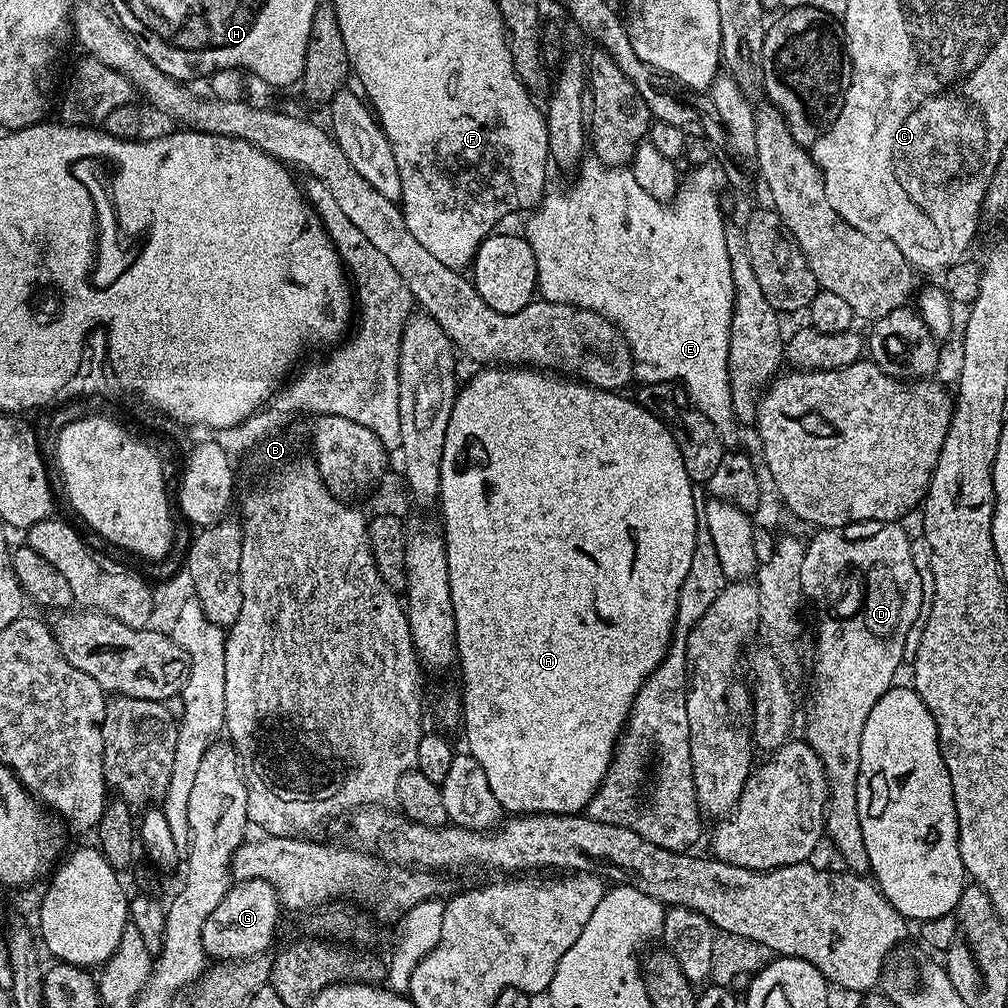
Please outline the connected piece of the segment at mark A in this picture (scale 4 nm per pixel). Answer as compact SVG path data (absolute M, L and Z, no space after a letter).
M484 366L479 369L477 376L468 380L468 385L461 387L456 394L454 410L450 410L450 422L446 426L446 442L442 446L442 462L440 463L440 498L438 509L444 519L442 535L444 538L444 553L450 570L450 598L454 606L454 622L456 623L456 658L460 668L460 680L464 683L462 691L462 729L468 739L467 751L471 753L482 766L494 798L498 798L501 809L508 814L558 814L571 816L585 811L590 798L600 788L612 765L612 755L620 739L620 731L632 709L634 698L642 686L642 682L664 660L668 646L672 643L672 627L676 625L676 610L678 594L682 590L682 582L686 582L686 573L690 570L690 562L696 545L696 521L698 519L698 504L692 479L686 474L686 466L682 466L682 454L678 454L676 436L673 429L665 421L652 412L647 412L635 399L624 397L620 392L607 392L601 388L589 388L587 384L571 378L559 378L544 370L529 369L522 366Z

